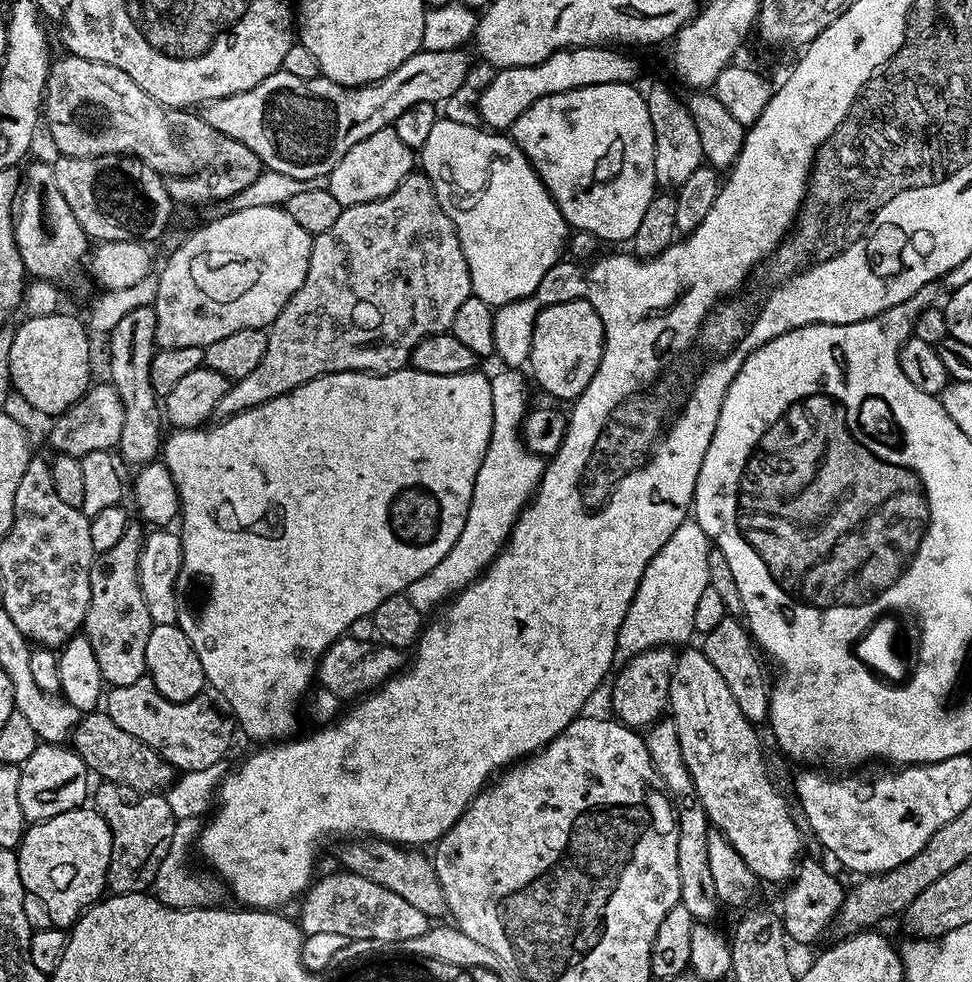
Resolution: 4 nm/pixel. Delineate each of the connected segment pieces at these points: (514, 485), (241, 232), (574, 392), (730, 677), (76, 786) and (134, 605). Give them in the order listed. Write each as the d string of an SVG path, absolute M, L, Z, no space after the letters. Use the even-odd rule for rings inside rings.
M500 371L504 372L491 377L494 402L492 433L486 446L486 458L482 458L482 466L478 466L478 478L474 478L474 494L470 498L466 526L462 526L458 542L450 546L450 554L446 554L446 558L442 558L434 570L426 570L426 574L411 584L406 593L414 610L425 614L439 609L483 574L493 558L500 553L516 519L520 517L520 511L536 495L540 479L544 476L545 457L536 455L522 439L524 417L530 408L528 396L524 393L524 376L520 373L523 371Z
M255 206L237 213L226 214L224 217L209 219L197 232L192 232L172 252L172 257L164 264L164 269L158 272L157 292L154 307L158 318L156 331L156 347L173 348L174 346L198 346L204 348L210 342L218 342L218 338L226 338L226 334L234 334L234 330L250 330L251 328L267 329L282 314L282 306L290 302L290 298L306 282L306 270L310 266L310 250L312 249L313 233L302 230L294 218L283 207Z
M571 300L570 302L558 302L554 306L546 306L536 316L532 327L532 334L528 342L527 367L532 368L532 376L536 384L544 392L557 396L560 400L574 402L590 386L590 378L598 370L602 362L602 350L604 349L604 327L602 318L598 318L598 310L590 306L585 300Z
M726 614L714 630L703 633L702 651L706 658L716 669L718 674L730 686L730 694L734 694L734 702L738 702L738 710L753 726L763 725L768 719L768 702L770 699L770 680L764 677L764 668L756 657L757 645L754 643L752 633L748 631L745 623L735 615Z
M40 742L30 758L20 765L20 781L18 782L18 802L22 805L25 821L39 822L49 820L58 814L66 814L66 810L74 810L89 799L90 773L76 749L64 744L46 744Z
M136 522L129 523L122 539L111 550L95 553L90 566L90 606L82 634L90 642L90 650L94 650L94 658L98 658L98 670L105 685L112 688L143 680L148 671L146 642L153 623L138 582L138 558L146 535L139 526Z

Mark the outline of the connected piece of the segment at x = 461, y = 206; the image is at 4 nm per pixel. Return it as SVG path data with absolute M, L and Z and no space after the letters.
M437 118L426 142L418 149L418 164L442 210L446 210L446 218L454 222L458 242L462 242L462 254L466 254L466 266L470 270L472 295L498 309L514 300L532 296L546 270L565 255L564 243L570 229L552 201L552 195L538 178L526 154L522 154L512 141L511 135L480 128L463 124L460 120Z

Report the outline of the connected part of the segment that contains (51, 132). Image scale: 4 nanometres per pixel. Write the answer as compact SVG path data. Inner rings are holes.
M64 54L61 60L53 59L49 63L48 86L42 97L42 120L45 125L48 123L48 136L59 155L74 158L135 156L160 175L177 205L209 206L226 200L250 186L262 171L258 154L254 154L250 146L238 142L238 138L230 138L230 134L222 134L222 130L214 130L203 115L182 108L167 108L150 98L150 94L146 94L130 74L122 74L118 66L106 66L81 56Z

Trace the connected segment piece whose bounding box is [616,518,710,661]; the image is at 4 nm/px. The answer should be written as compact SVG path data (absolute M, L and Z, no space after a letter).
M689 518L683 520L674 534L670 534L666 546L662 546L662 550L658 550L658 554L650 558L618 630L616 654L621 661L651 648L677 646L676 644L684 646L691 641L688 639L696 632L694 610L698 606L702 590L708 588L706 558L709 547L709 536L695 519Z

